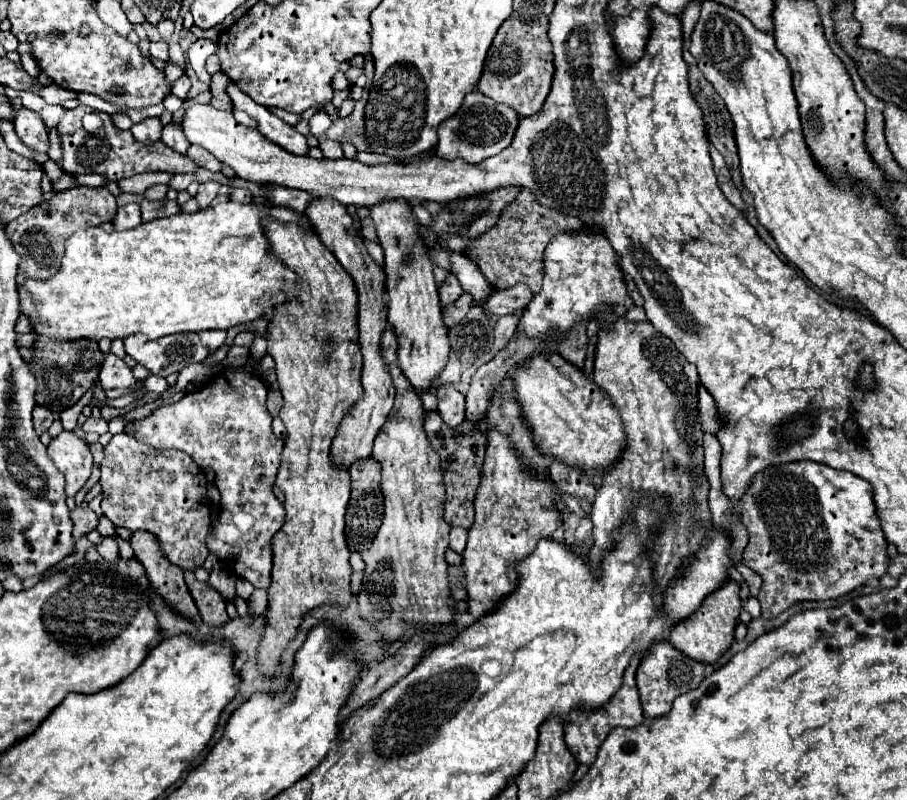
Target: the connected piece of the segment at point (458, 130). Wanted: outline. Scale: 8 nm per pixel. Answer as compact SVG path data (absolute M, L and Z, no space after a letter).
M469 92L459 112L443 120L443 124L439 126L439 142L435 146L435 154L445 160L461 158L471 164L483 162L485 158L499 154L511 144L517 124L519 116L513 108L509 108L507 104L499 104L481 92Z

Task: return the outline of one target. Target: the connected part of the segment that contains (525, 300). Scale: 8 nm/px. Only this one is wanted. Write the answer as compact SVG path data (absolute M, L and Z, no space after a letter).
M517 284L509 290L493 290L485 300L485 310L495 316L513 314L517 310L523 310L531 302L533 294L525 284Z

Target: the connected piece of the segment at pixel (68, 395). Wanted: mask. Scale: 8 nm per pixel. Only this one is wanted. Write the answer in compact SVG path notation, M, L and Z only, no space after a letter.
M35 332L33 336L33 360L29 362L29 368L31 374L37 378L35 402L59 414L73 406L95 384L105 354L99 350L95 340L51 340Z

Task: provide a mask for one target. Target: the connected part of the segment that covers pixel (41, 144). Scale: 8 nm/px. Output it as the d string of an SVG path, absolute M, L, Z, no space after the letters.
M21 108L17 112L15 132L27 146L31 146L37 152L47 152L51 146L47 126L43 124L43 120L39 120L39 114L31 112L29 108Z

